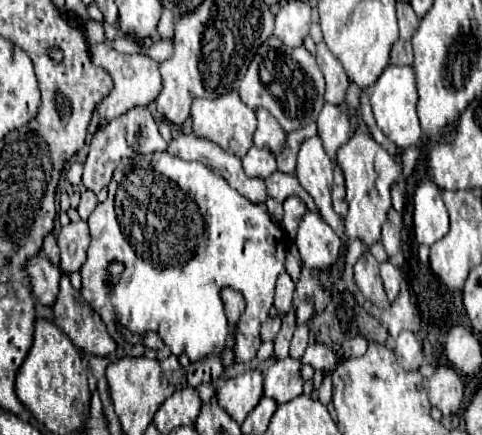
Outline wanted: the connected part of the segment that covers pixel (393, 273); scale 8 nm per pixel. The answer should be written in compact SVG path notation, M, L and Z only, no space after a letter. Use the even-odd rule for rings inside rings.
M382 262L380 264L380 274L382 274L382 282L384 282L384 288L386 288L388 300L394 302L400 292L400 284L402 281L401 270L396 266L392 266L390 262Z

